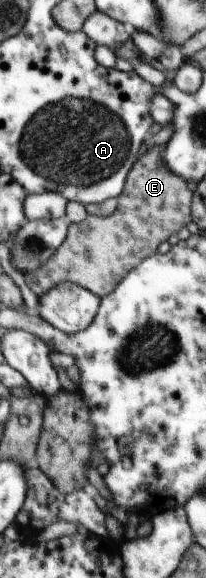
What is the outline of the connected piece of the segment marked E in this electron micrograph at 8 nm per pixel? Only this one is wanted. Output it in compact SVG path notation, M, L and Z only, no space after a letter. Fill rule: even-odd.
M163 145L152 147L140 157L128 173L123 193L117 198L112 215L87 214L77 223L69 223L67 235L54 253L40 267L22 273L28 289L37 297L60 282L87 288L102 300L139 261L156 251L156 247L190 223L190 197L186 182L163 164Z

